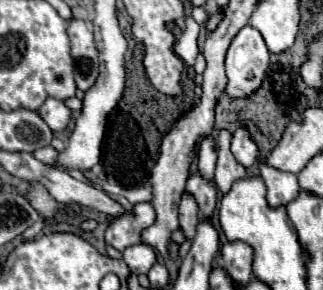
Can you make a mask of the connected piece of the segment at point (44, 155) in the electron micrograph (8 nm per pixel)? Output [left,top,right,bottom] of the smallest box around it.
[34,145,58,165]

